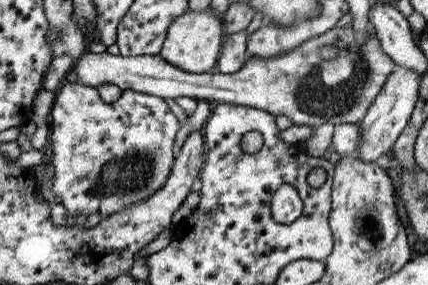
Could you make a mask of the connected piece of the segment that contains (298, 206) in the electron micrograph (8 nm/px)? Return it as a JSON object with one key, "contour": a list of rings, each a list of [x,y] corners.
{"contour":[[[282,184],[273,193],[270,202],[272,219],[279,224],[293,223],[303,211],[303,201],[291,186]]]}

